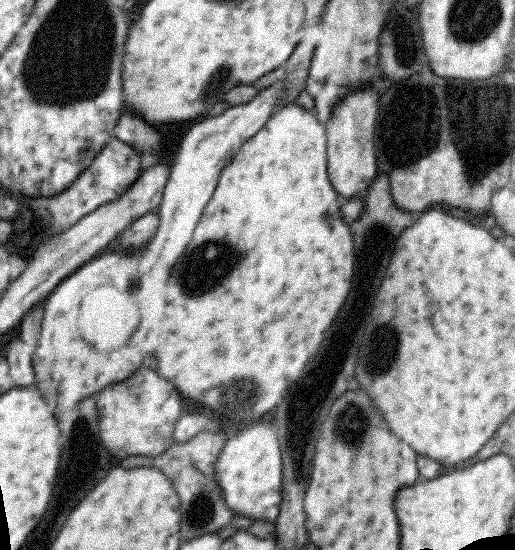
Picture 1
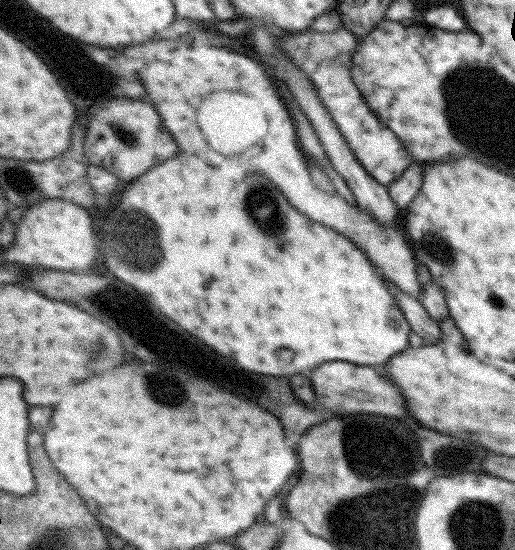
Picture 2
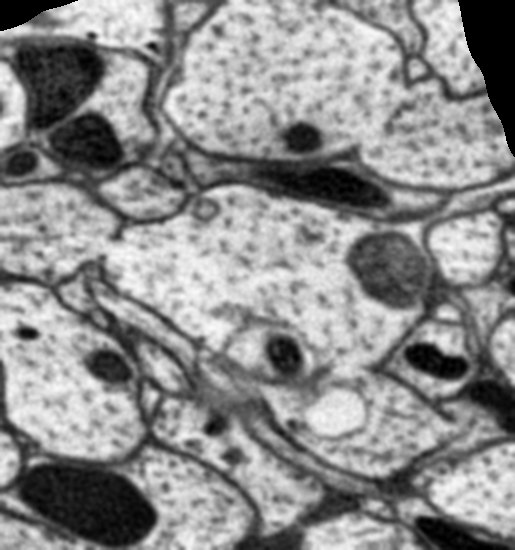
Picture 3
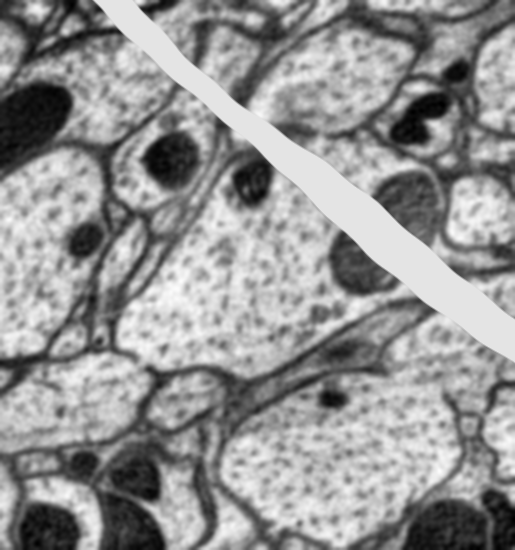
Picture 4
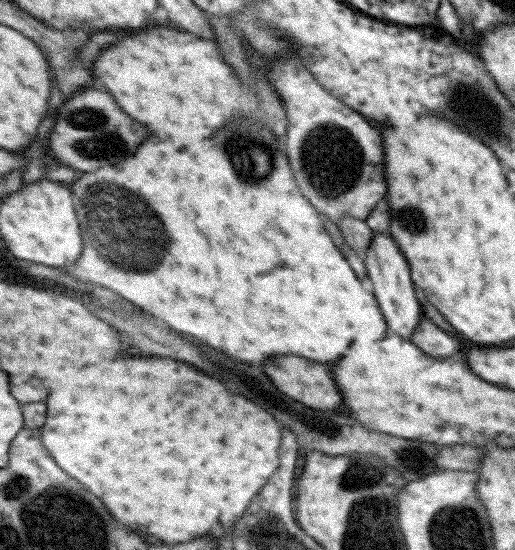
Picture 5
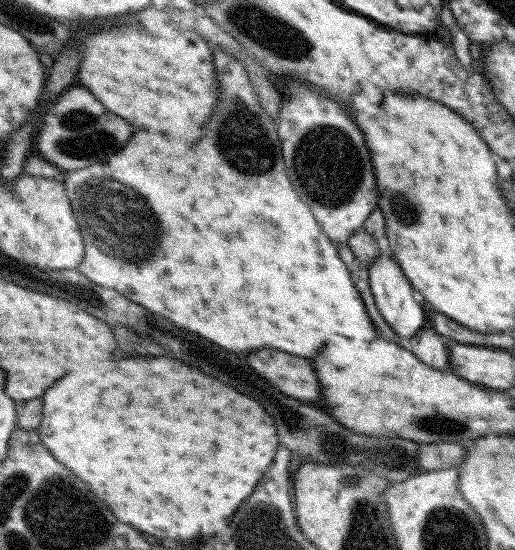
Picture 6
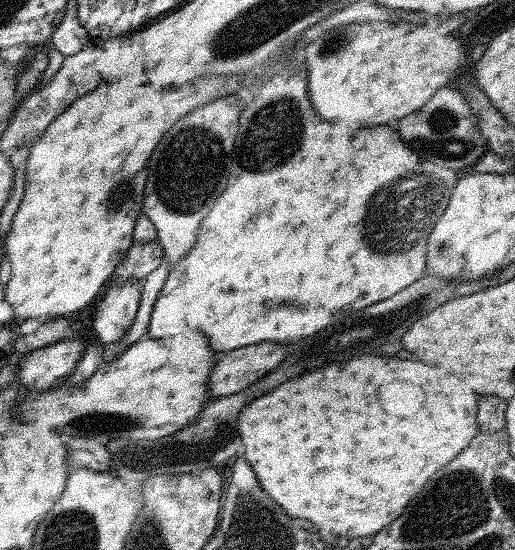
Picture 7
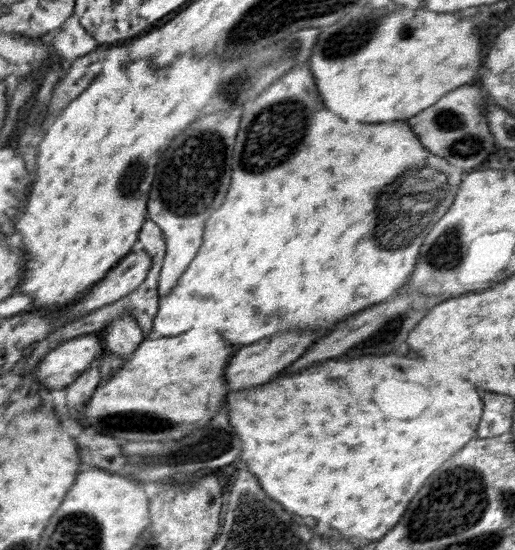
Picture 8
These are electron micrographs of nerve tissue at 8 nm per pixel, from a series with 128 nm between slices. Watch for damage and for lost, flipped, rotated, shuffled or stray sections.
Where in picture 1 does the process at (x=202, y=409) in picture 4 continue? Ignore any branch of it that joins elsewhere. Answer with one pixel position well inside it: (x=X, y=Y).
(x=350, y=154)

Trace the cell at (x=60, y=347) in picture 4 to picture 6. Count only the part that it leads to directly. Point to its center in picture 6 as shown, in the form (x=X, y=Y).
(x=427, y=345)

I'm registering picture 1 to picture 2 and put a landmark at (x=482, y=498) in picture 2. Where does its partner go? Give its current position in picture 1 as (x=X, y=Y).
(x=445, y=20)

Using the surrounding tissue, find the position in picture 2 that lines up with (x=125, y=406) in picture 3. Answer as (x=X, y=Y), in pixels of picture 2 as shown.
(x=424, y=195)

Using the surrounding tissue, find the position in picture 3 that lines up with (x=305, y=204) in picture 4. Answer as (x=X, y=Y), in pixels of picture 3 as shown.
(x=340, y=335)

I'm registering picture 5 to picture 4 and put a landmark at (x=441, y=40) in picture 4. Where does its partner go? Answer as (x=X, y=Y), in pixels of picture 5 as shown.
(x=85, y=54)

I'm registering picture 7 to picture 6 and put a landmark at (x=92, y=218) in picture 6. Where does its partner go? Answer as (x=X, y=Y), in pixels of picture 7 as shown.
(x=422, y=218)

